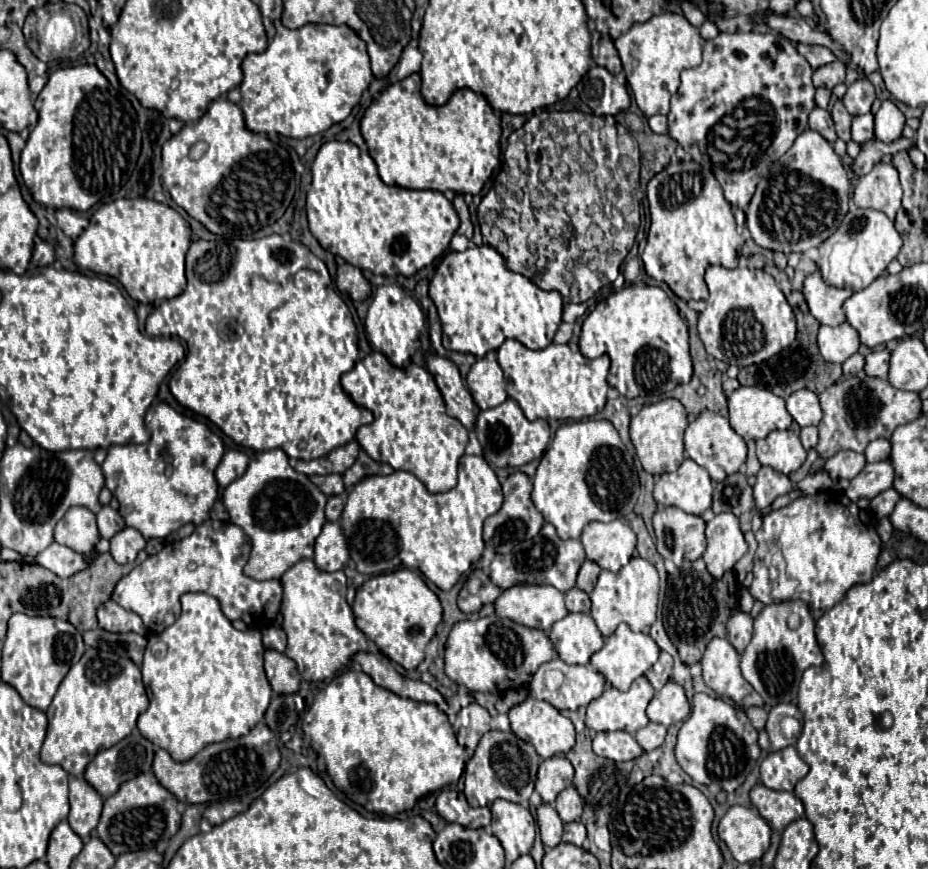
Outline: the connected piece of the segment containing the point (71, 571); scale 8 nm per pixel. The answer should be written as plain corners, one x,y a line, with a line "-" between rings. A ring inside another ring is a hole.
51,543
45,553
39,553
37,555
37,563
49,571
53,571
55,575
59,577
71,577
79,571
85,571
93,559
65,547
65,545
59,545
59,543

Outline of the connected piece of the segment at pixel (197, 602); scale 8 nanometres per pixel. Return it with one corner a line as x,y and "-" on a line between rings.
185,593
181,597
181,607
181,617
153,637
155,643
165,645
163,653
153,653
147,643
140,669
147,685
149,707
139,715
137,729
143,737
153,741
153,745
169,751
175,761
189,761
209,743
237,739
249,733
265,717
271,701
271,685
263,669
265,647
259,629
237,631
223,615
221,603
207,593

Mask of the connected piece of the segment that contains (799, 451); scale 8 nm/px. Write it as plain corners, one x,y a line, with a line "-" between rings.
787,429
787,431
773,431
765,439
759,439
757,457
761,465
769,465
779,473
789,475
803,465
803,461
807,459
807,451
803,449
799,435

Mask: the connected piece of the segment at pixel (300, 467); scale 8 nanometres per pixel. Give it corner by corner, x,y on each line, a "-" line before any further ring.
295,461
295,469
305,475
313,475
313,473
325,475
325,469
317,461

